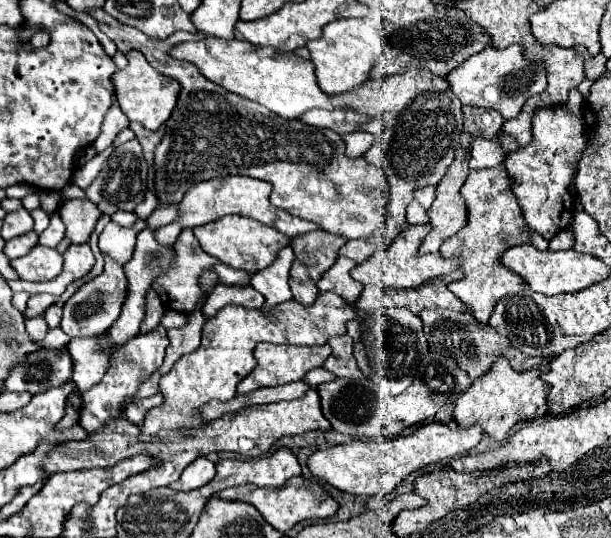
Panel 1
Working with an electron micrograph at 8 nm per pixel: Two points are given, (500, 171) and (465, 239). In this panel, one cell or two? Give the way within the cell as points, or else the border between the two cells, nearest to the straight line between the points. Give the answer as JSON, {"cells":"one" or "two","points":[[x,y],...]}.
{"cells":"one","points":[[484,177],[469,193],[474,234]]}

